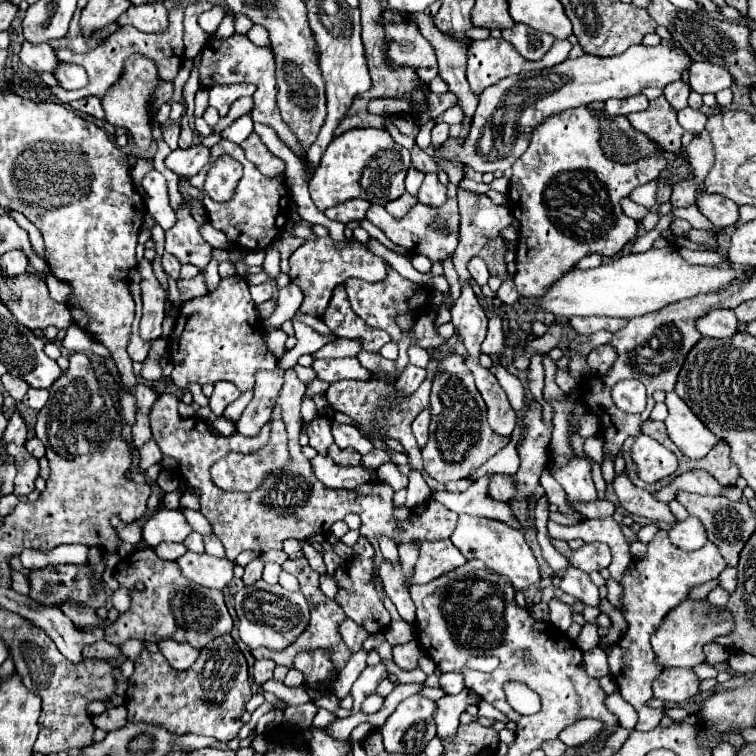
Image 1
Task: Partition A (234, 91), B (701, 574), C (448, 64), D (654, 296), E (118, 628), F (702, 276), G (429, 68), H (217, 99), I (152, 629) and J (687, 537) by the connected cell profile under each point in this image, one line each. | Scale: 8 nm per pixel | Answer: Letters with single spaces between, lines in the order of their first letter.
A H
B
C
D F
E I
G
J

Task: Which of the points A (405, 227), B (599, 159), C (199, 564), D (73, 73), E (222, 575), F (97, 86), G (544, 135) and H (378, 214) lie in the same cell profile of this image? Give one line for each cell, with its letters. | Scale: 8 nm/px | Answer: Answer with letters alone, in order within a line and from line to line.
A H
B G
C E
D
F

